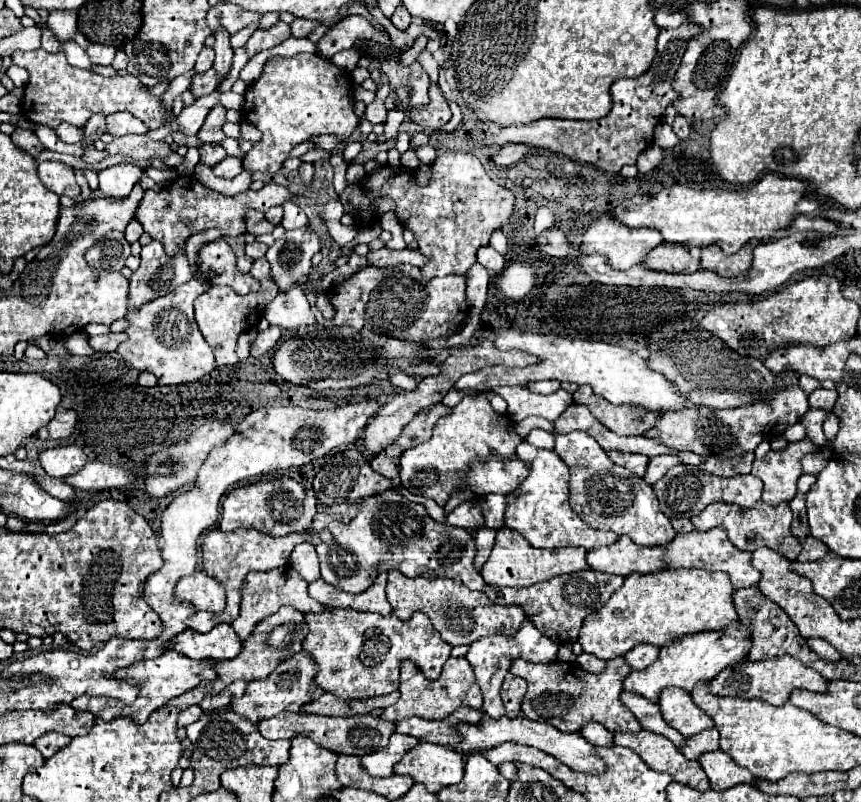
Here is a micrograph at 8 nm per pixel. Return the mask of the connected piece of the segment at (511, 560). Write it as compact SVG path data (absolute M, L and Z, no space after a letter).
M502 527L496 533L494 549L482 567L482 579L496 587L530 587L548 581L562 573L590 569L586 565L586 549L582 547L562 547L562 549L536 549L518 531Z

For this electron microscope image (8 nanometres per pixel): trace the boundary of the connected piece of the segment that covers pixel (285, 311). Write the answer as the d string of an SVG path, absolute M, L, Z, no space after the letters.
M292 285L288 291L280 291L270 305L266 305L264 317L270 325L278 325L284 329L300 329L308 325L316 325L310 303L300 285Z

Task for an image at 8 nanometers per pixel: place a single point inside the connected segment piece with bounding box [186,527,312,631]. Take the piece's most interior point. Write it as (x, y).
(228, 557)

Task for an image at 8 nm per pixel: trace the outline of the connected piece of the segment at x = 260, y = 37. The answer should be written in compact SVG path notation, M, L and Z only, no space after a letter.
M278 21L276 25L268 27L268 29L258 29L254 31L254 35L248 39L248 55L256 55L258 51L264 51L264 49L270 49L278 43L282 43L284 39L290 37L290 25L288 23L282 23Z

